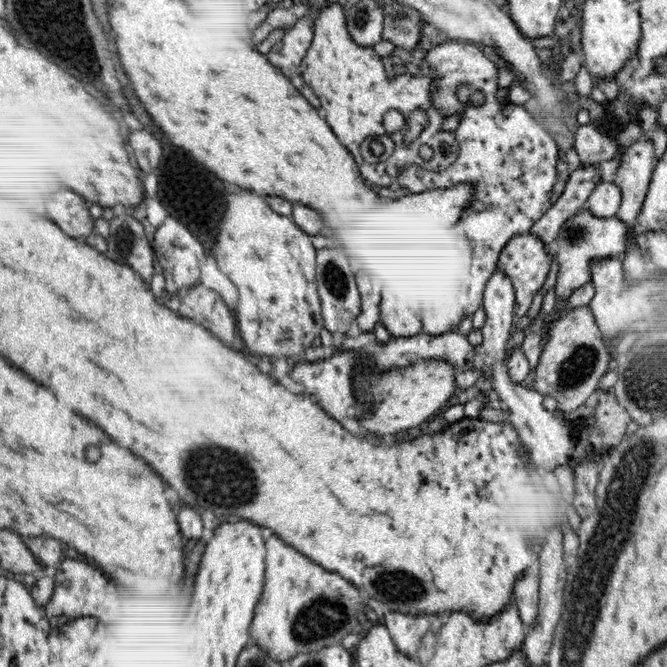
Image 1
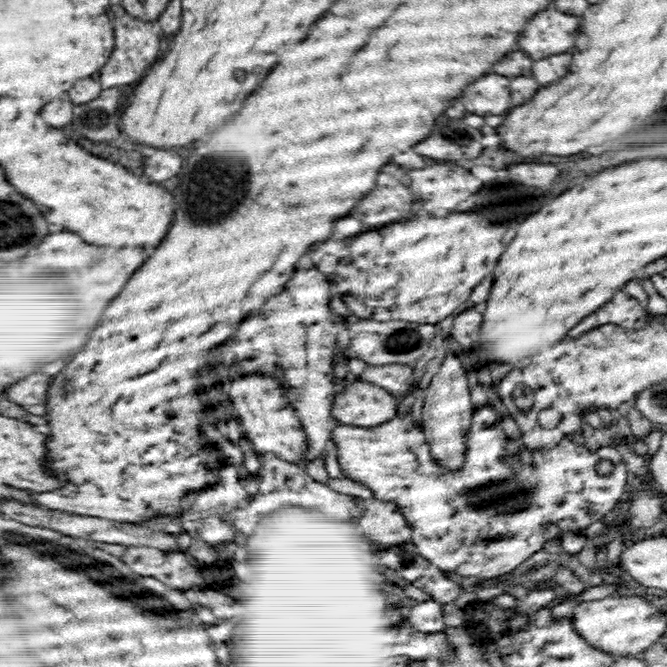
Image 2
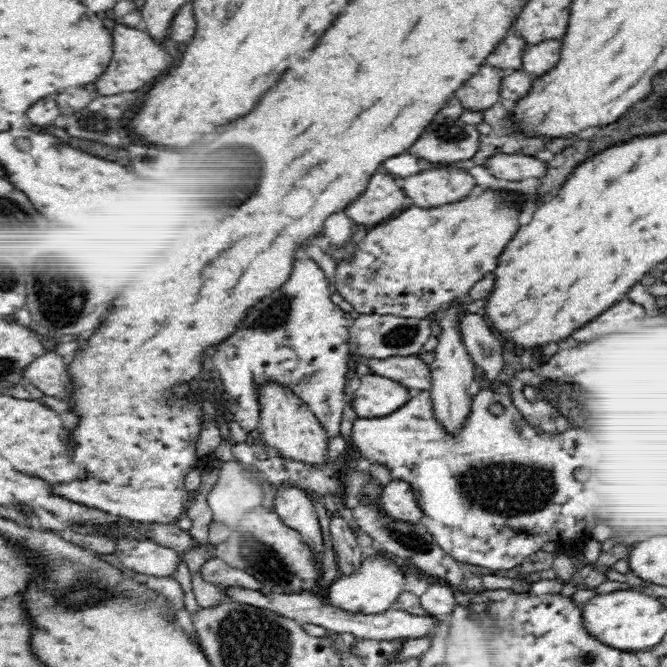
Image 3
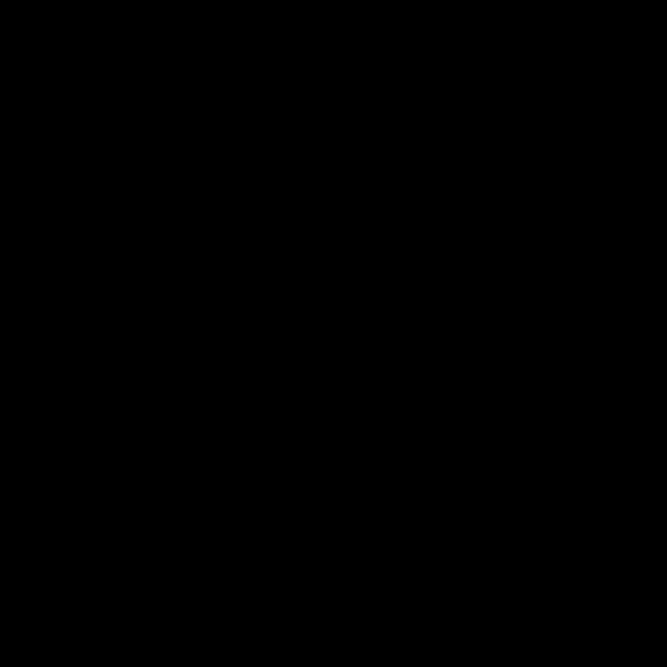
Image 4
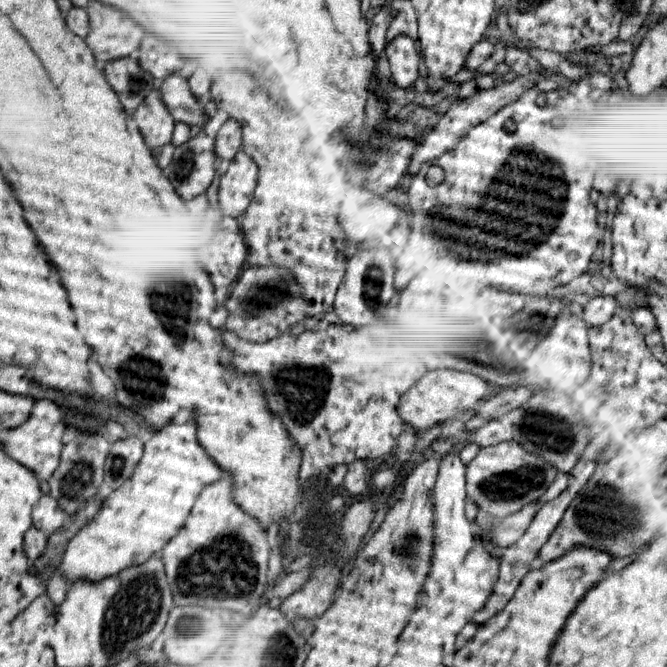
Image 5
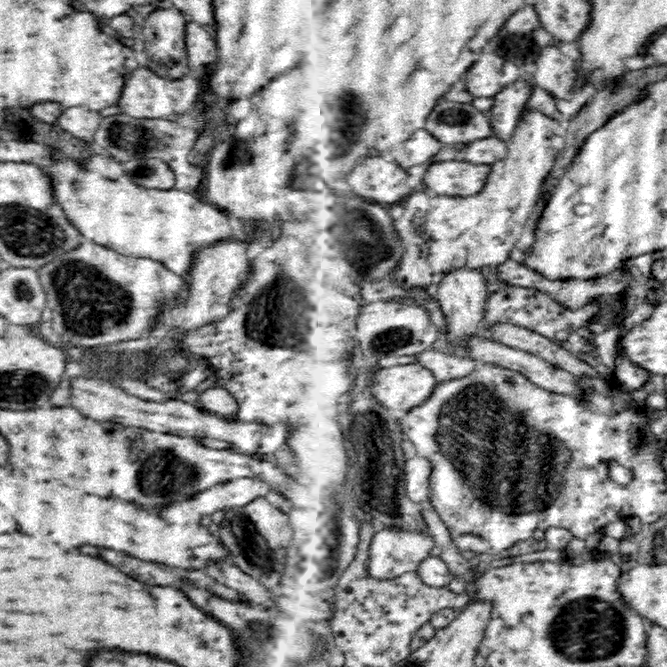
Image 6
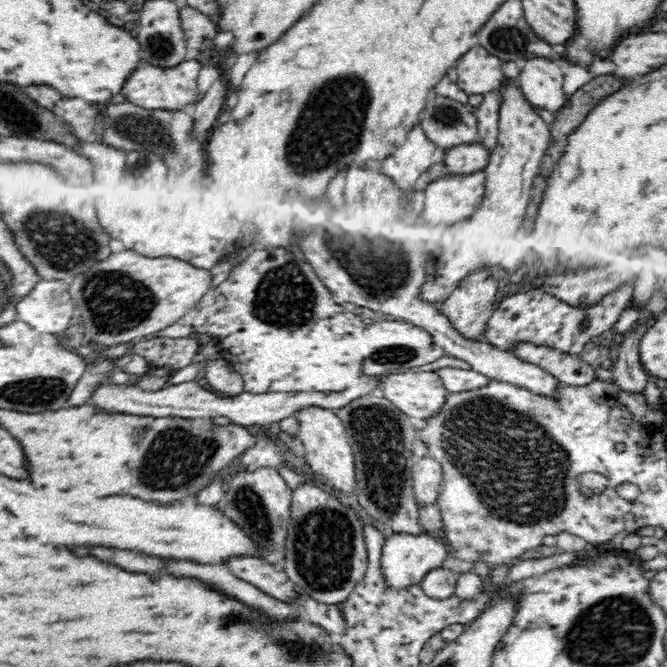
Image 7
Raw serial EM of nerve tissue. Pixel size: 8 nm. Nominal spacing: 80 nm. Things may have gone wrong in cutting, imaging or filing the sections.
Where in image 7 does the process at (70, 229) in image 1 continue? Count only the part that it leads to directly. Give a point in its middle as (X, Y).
(481, 71)

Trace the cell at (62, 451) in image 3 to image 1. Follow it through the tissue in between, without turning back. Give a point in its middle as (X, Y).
(465, 642)

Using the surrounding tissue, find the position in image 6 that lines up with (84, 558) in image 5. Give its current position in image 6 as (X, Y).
(47, 167)

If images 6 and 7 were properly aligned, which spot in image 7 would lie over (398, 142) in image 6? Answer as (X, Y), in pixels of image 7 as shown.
(389, 149)

